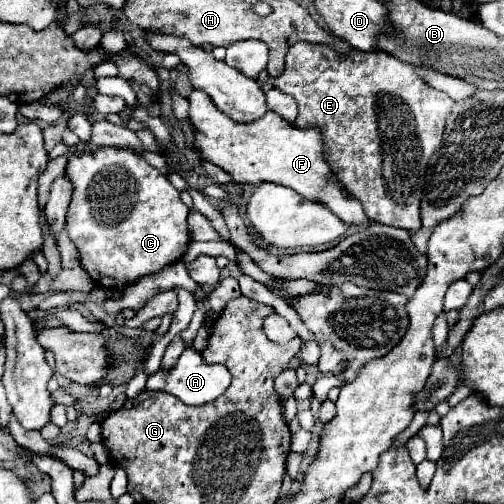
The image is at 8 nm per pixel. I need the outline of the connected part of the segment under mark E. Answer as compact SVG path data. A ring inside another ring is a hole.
M295 42L285 56L283 74L273 78L273 88L295 98L295 126L323 130L325 162L331 164L331 168L335 170L339 180L351 190L351 194L359 202L363 202L363 210L371 222L389 224L411 232L421 230L419 204L425 184L427 162L441 144L445 120L449 116L453 100L445 92L431 88L419 74L415 74L413 66L385 52L363 52L353 48L349 56L353 58L337 54L333 46Z

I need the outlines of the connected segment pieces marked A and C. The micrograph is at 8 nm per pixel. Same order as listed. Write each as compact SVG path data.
M193 348L183 350L177 366L173 370L159 370L157 374L147 378L147 388L149 390L161 390L161 392L169 392L173 396L177 396L181 402L185 404L207 404L213 402L215 398L219 398L231 384L231 374L229 370L225 370L225 366L221 364L207 364L203 362L201 354L195 352Z
M97 148L91 154L69 156L67 176L73 182L73 198L67 212L67 232L81 254L81 266L89 272L93 282L101 288L113 290L129 286L147 274L177 262L189 246L187 216L189 208L181 202L179 190L167 180L167 176L145 162L133 150Z

